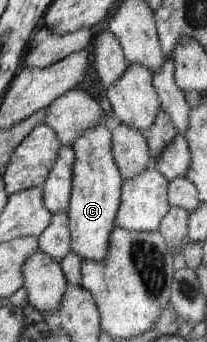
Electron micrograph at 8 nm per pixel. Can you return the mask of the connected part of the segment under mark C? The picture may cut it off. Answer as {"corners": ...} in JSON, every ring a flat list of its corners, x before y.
{"corners":[[104,115,104,121,86,130,71,145,72,151,75,153,75,162,72,168,72,189,67,211,71,235,69,246,71,251,78,254,83,261,87,259,100,261,107,256,110,234,116,227,115,217,121,202,123,179,113,158,111,132,105,124,106,119,107,117]]}

